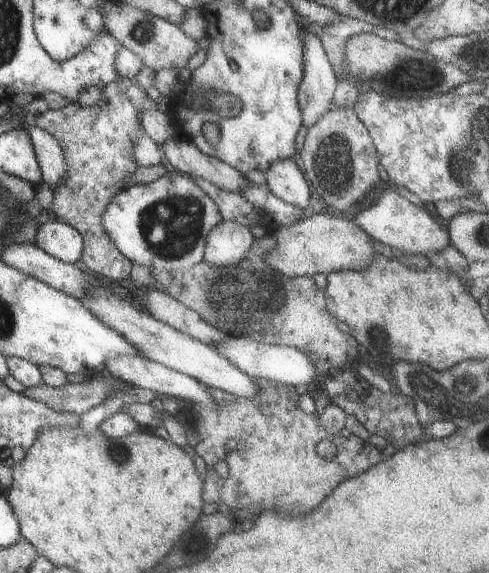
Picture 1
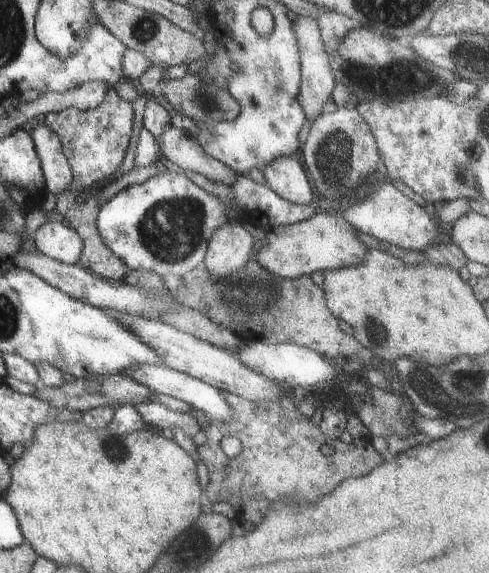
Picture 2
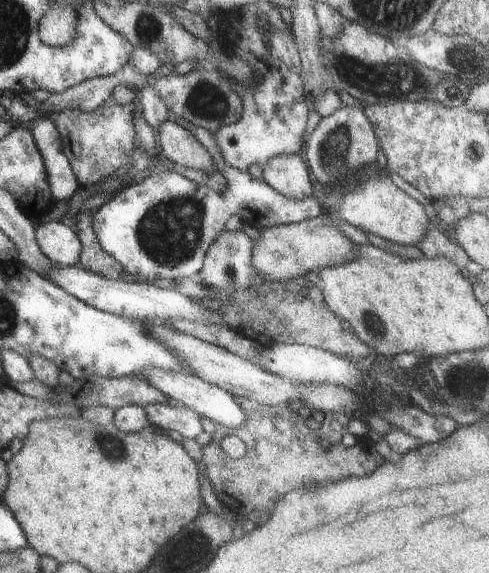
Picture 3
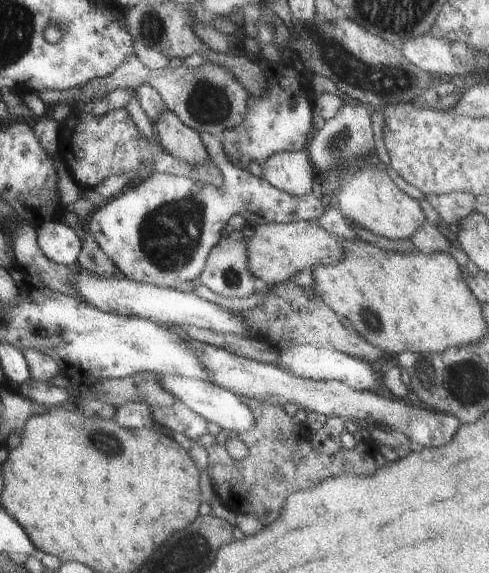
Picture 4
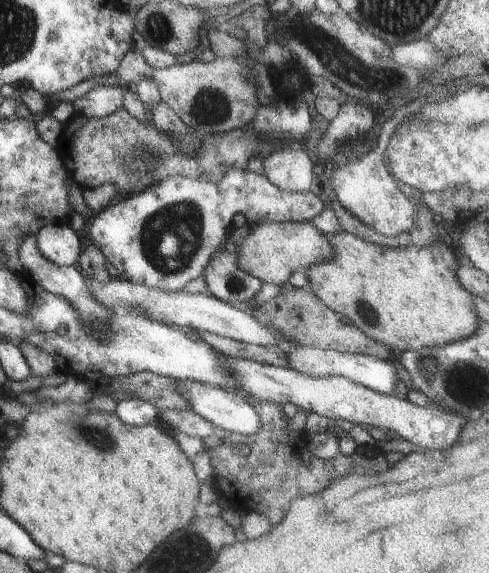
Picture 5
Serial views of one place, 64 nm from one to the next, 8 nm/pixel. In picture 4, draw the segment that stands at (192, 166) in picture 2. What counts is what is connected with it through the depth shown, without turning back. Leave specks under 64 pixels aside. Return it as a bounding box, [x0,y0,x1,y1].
[155,110,211,166]

